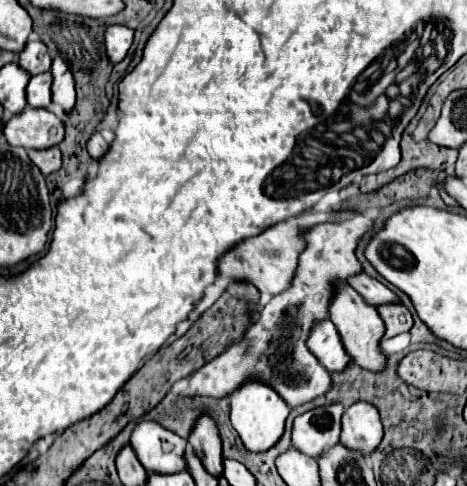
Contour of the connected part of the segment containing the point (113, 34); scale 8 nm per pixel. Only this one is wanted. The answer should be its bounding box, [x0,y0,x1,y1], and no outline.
[105,25,133,63]

